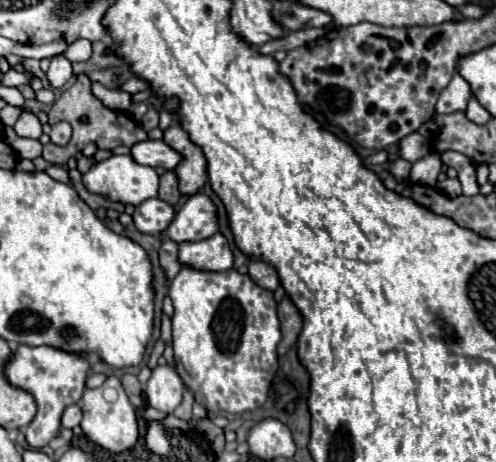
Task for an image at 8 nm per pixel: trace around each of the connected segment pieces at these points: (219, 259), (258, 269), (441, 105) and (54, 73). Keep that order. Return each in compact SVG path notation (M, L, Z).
M216 233L204 241L182 243L180 263L190 263L202 271L226 271L234 265L234 253L222 233Z
M250 261L248 265L248 275L260 285L260 287L266 287L270 291L274 291L280 281L278 281L278 273L272 265L264 263L264 261Z
M456 73L456 75L452 77L452 81L448 83L448 87L444 87L444 91L440 93L438 103L436 103L436 113L464 111L470 97L472 97L470 85L462 79L460 73Z
M56 55L50 59L50 67L46 75L52 87L64 87L72 77L72 63L64 55Z

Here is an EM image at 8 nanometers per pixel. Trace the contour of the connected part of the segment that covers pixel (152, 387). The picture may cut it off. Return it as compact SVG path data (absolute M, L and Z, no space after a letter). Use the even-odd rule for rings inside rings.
M158 365L152 371L152 377L146 383L144 393L146 393L146 401L150 407L162 413L172 413L182 403L184 385L182 385L180 375L172 367Z

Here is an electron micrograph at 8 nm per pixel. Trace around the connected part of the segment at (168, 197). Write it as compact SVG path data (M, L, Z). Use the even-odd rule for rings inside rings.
M166 171L160 177L160 189L158 189L158 197L166 203L170 203L172 207L178 205L180 201L180 189L178 189L178 177L174 171Z

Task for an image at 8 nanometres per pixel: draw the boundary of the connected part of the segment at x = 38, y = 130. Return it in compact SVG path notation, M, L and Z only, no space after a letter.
M22 109L18 121L14 123L14 131L20 137L30 137L30 139L38 139L42 135L42 123L38 121L38 117L32 111Z

